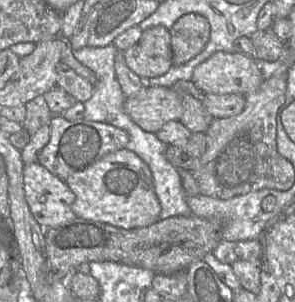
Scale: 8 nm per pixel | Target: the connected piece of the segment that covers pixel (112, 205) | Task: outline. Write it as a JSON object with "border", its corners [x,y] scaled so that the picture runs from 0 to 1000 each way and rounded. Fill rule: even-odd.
{"border":[[[424,490],[251,573],[220,606],[254,642],[241,692],[261,719],[417,758],[502,752],[542,732],[546,682],[522,632],[512,566],[458,507]]]}

